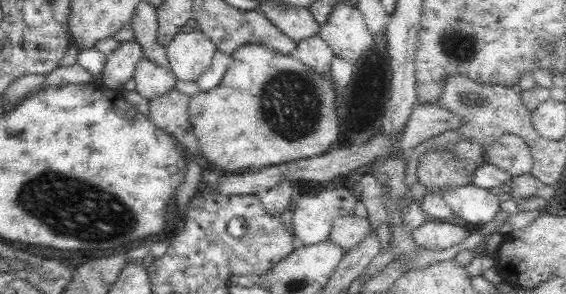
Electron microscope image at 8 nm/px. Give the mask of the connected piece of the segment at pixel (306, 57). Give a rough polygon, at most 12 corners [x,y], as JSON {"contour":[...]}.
{"contour":[[320,34],[298,41],[295,58],[331,74],[333,51]]}

